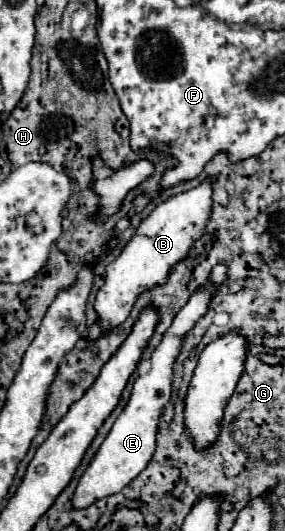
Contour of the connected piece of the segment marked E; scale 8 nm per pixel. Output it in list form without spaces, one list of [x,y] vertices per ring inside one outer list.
[[[218,264],[212,274],[210,274],[210,284],[200,288],[198,292],[192,294],[192,298],[188,300],[188,304],[176,314],[170,330],[164,334],[162,342],[158,344],[158,348],[154,350],[150,362],[152,362],[152,370],[146,376],[140,376],[134,382],[134,390],[132,396],[124,408],[124,412],[118,416],[118,420],[114,422],[110,434],[106,436],[104,444],[100,446],[98,454],[94,456],[94,460],[90,462],[90,466],[86,468],[84,476],[78,482],[76,494],[72,498],[72,506],[74,508],[86,508],[92,502],[116,494],[120,492],[126,484],[130,484],[150,462],[154,450],[156,450],[156,426],[158,426],[158,418],[162,414],[162,408],[166,406],[166,402],[170,400],[170,384],[172,384],[172,364],[180,352],[180,344],[184,334],[196,324],[196,320],[208,310],[208,302],[214,294],[214,286],[222,284],[226,280],[226,266]]]

